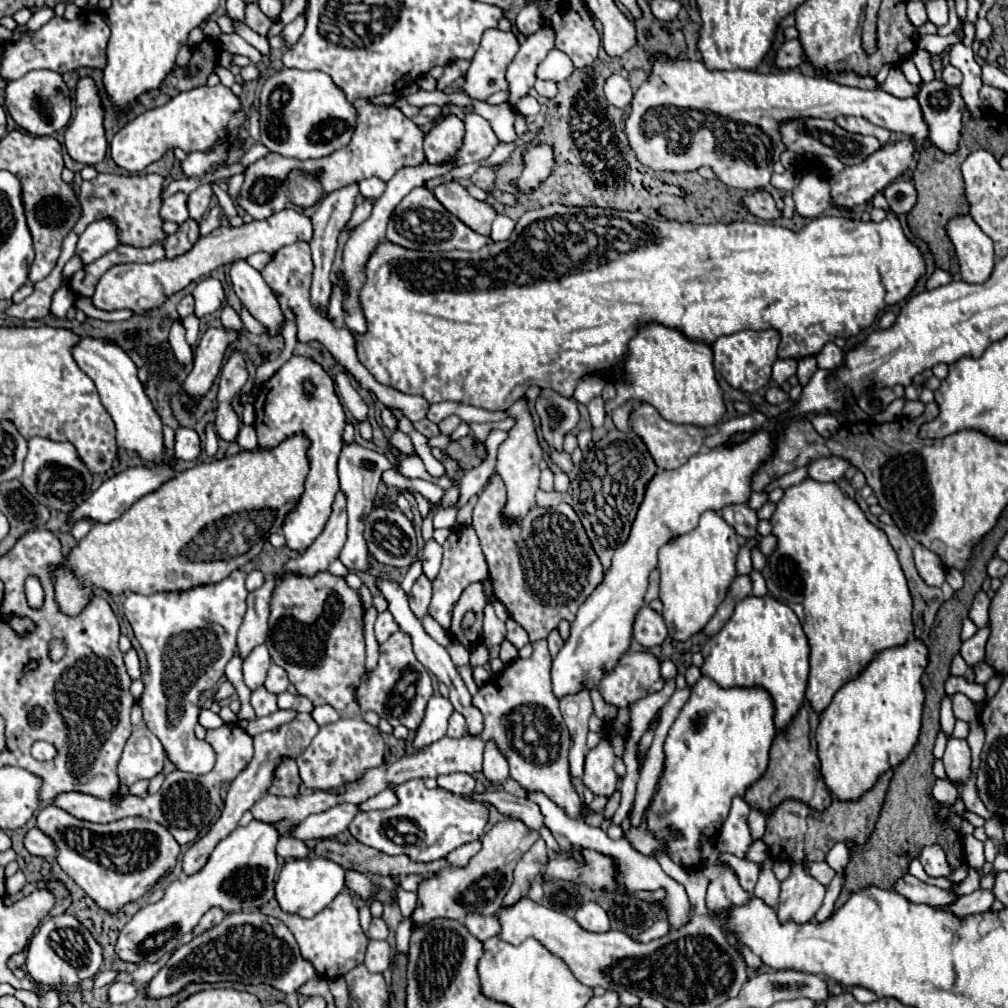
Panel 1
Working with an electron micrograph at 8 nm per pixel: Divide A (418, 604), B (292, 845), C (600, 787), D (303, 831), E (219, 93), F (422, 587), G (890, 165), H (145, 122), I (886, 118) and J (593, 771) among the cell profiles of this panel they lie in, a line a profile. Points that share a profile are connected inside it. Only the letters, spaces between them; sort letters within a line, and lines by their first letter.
A F
B
C J
D
E H
G
I

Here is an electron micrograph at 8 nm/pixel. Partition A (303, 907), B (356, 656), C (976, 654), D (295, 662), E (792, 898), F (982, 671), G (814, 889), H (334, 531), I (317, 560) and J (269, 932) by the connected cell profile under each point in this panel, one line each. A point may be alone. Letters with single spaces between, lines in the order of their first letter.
A
B D
C
E G
F
H I
J

